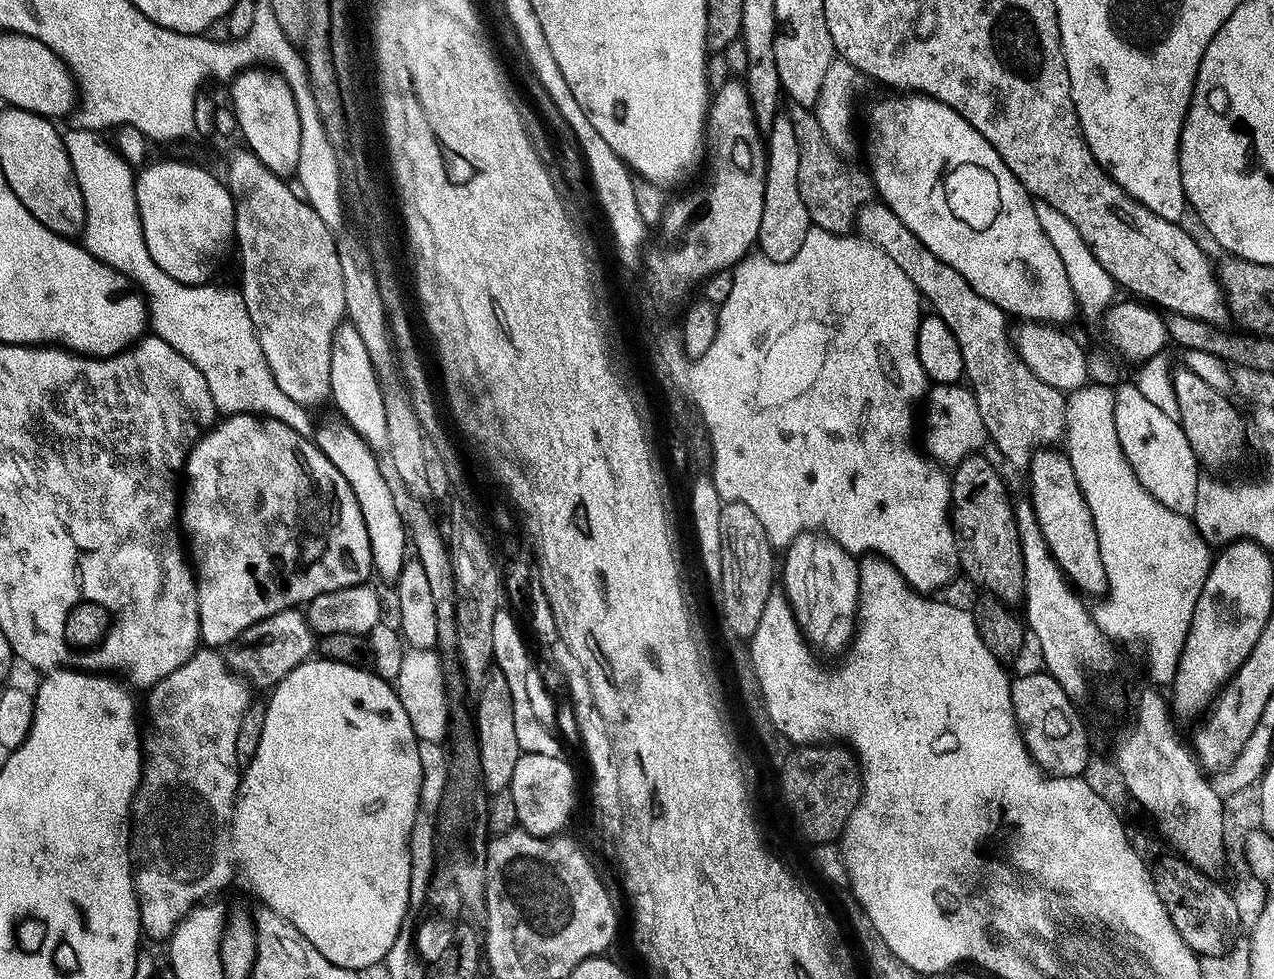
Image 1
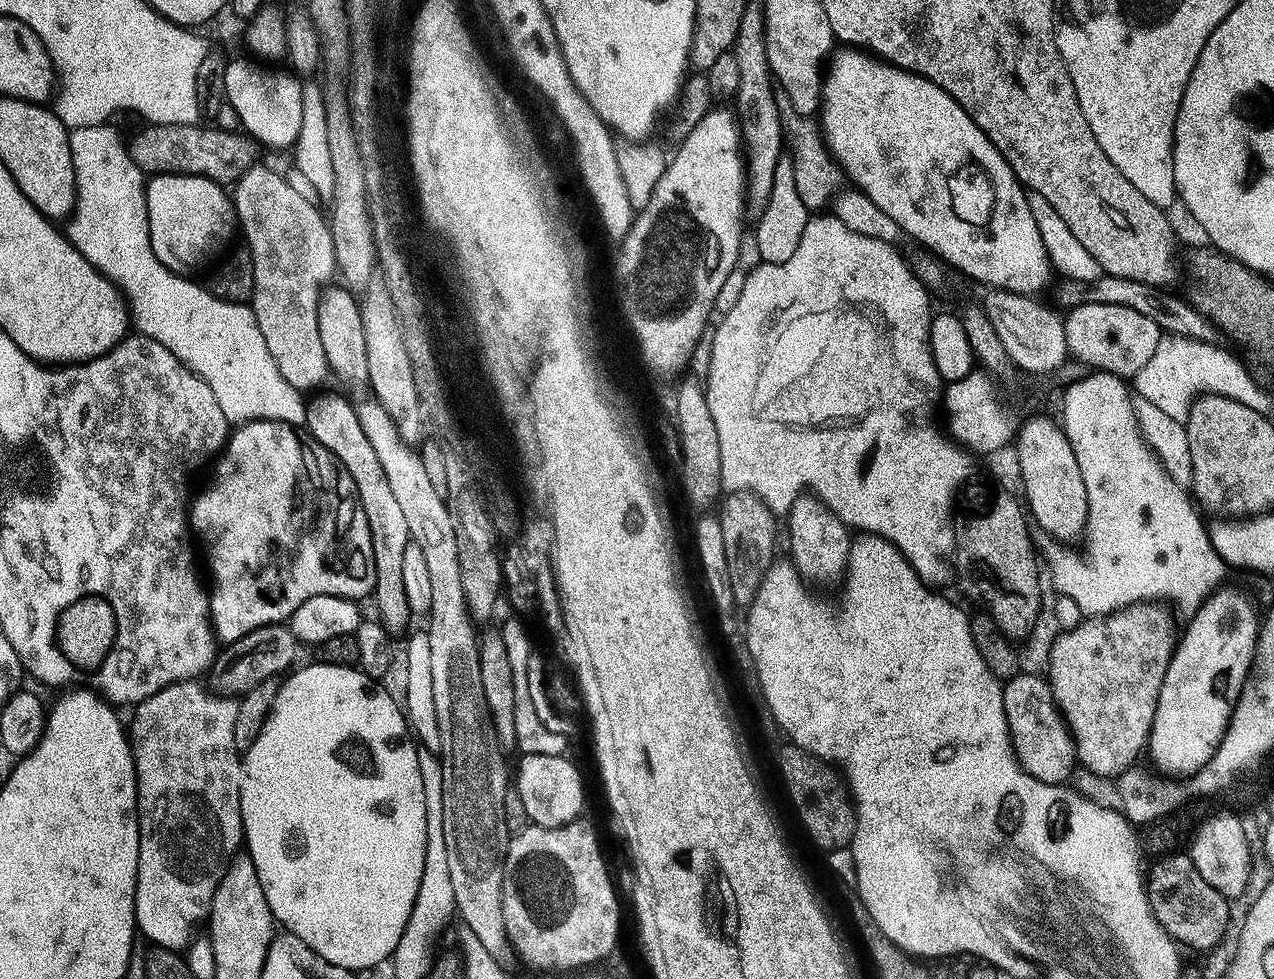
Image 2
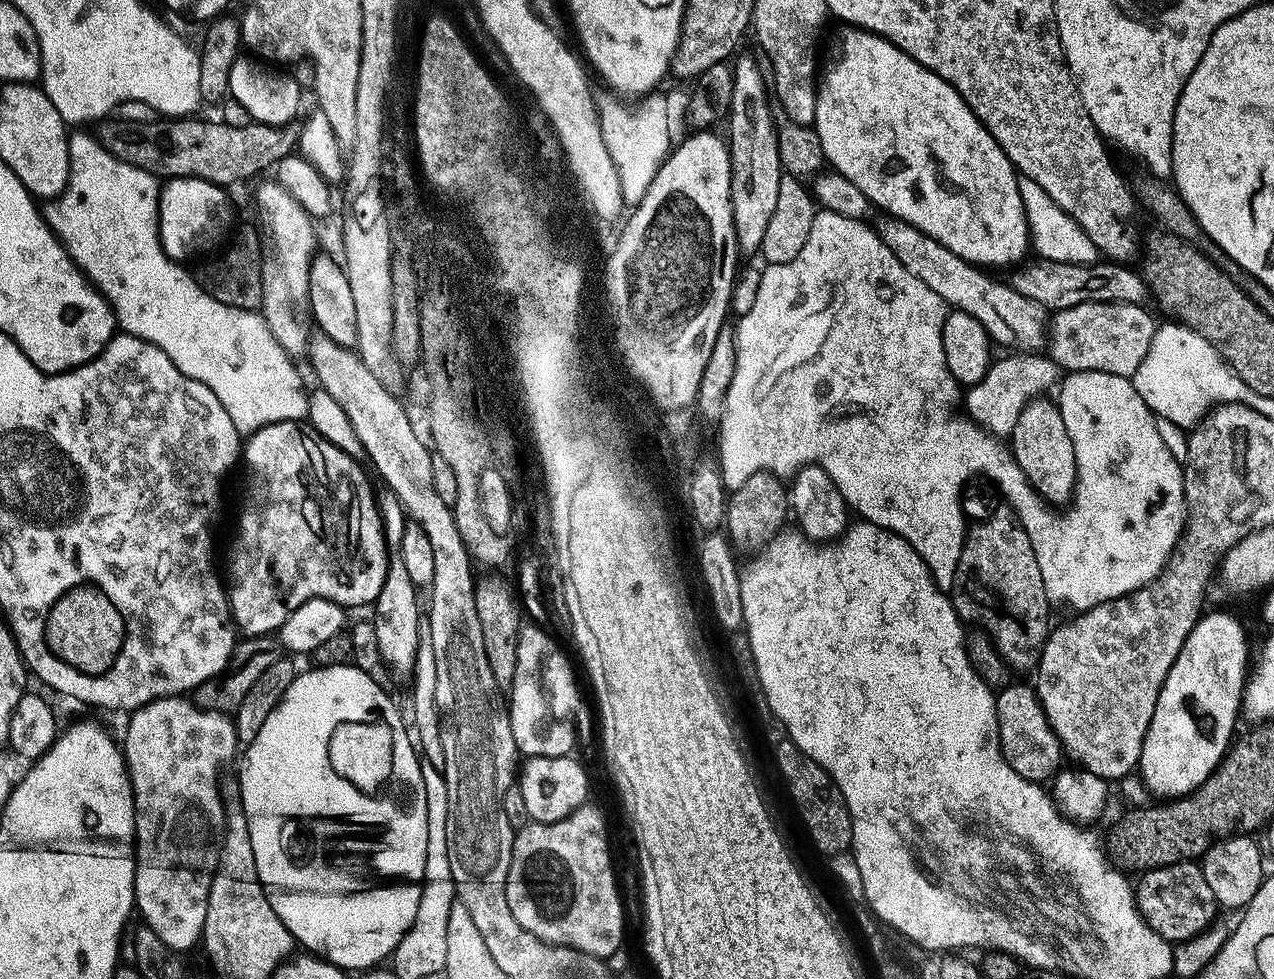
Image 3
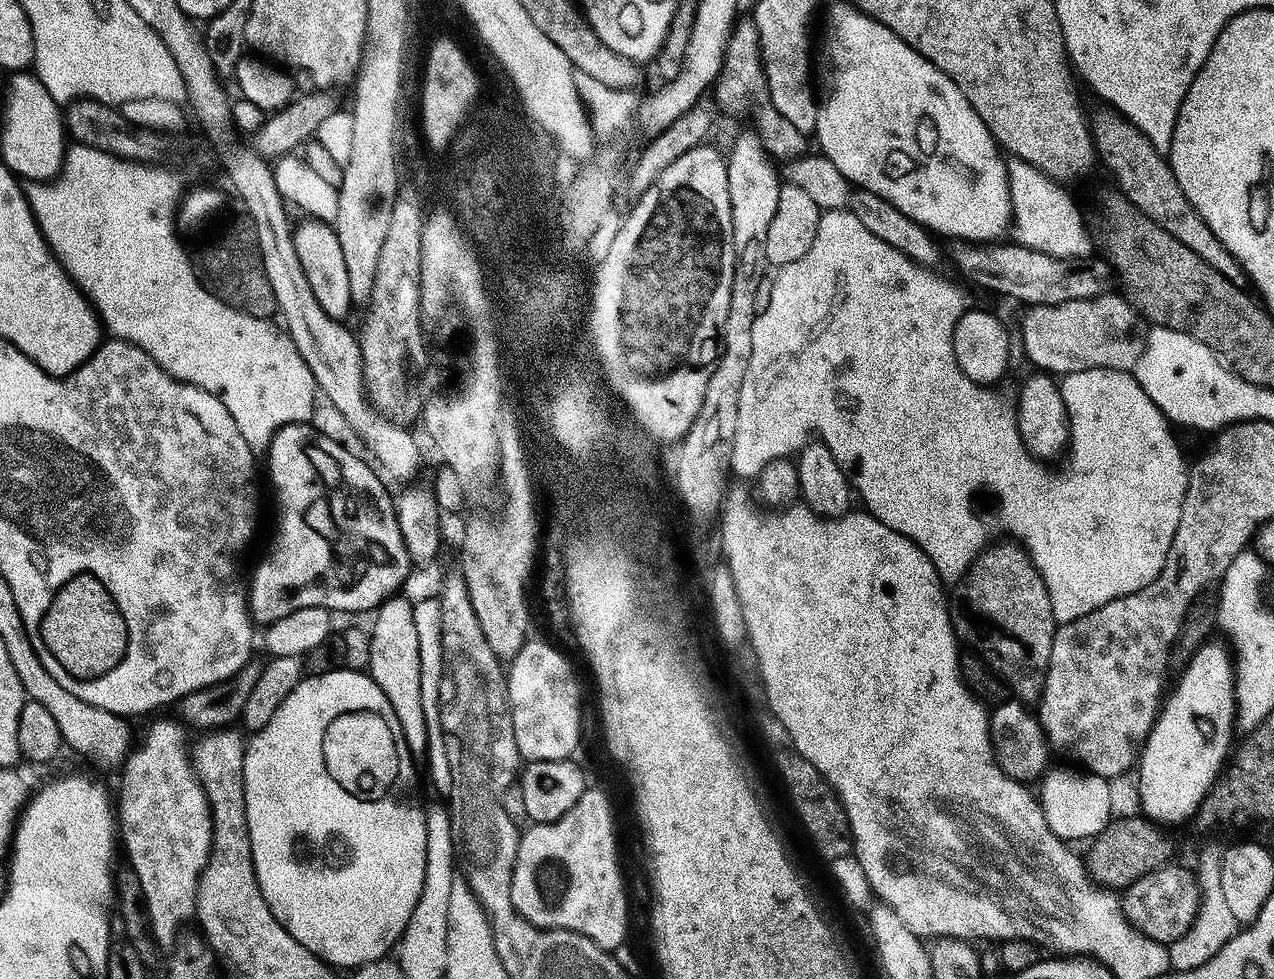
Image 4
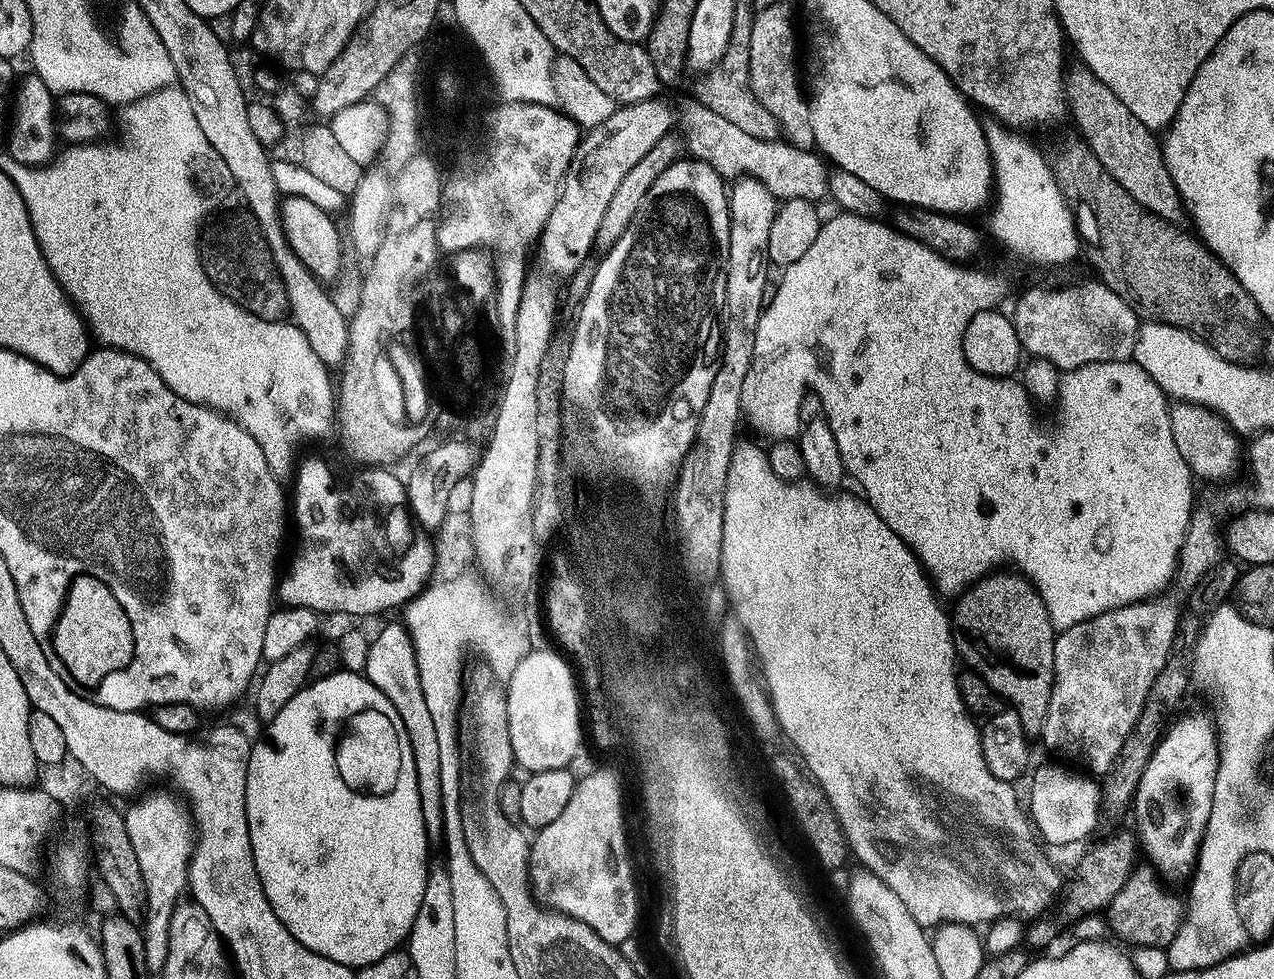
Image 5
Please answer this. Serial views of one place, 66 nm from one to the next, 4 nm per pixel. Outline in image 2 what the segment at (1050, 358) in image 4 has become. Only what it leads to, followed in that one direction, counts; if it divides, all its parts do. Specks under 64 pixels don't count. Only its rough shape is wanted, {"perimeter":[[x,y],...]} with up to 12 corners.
{"perimeter":[[1084,302],[1064,319],[1077,363],[1126,380],[1150,362],[1154,320]]}

